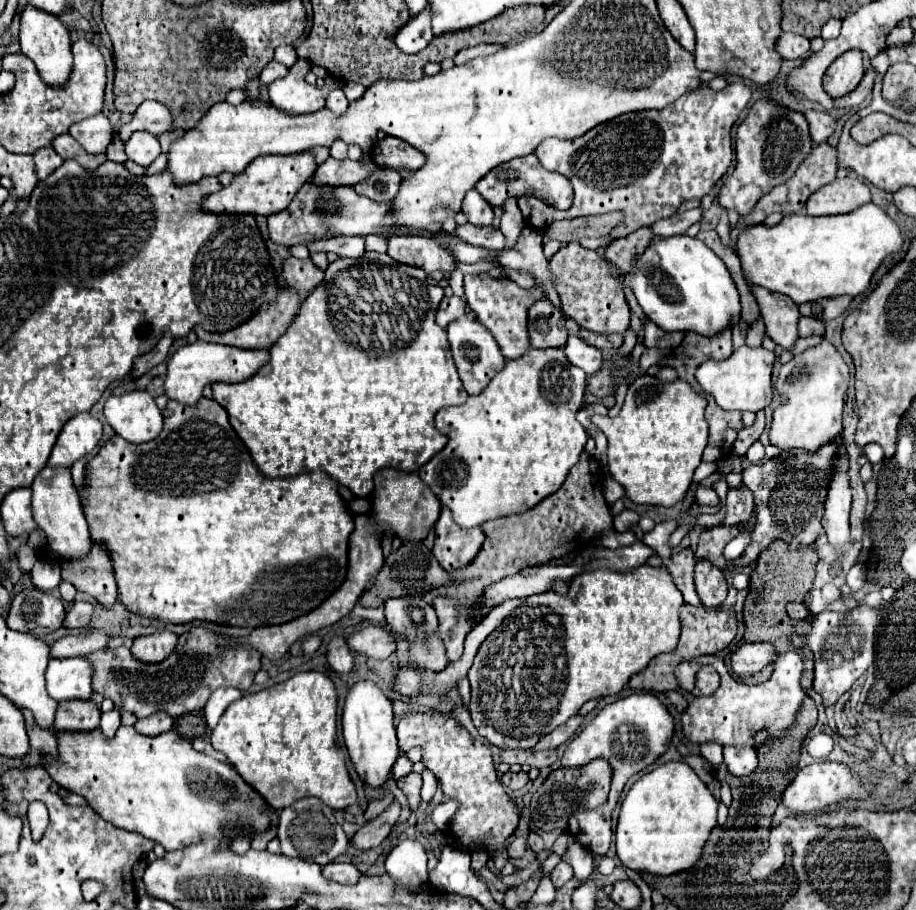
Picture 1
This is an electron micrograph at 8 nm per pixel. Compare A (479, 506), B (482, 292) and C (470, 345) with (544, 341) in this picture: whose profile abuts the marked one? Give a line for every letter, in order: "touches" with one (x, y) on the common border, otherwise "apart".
A: touches (547, 348)
B: touches (527, 320)
C: apart

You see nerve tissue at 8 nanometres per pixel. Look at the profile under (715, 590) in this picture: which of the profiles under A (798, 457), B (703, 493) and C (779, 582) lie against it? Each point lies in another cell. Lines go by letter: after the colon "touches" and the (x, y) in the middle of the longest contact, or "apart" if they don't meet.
A: touches (711, 563)
B: apart
C: apart

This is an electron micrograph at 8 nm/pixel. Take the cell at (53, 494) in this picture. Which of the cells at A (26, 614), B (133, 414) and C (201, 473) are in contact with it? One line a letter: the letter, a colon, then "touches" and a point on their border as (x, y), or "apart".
A: apart
B: apart
C: touches (84, 516)

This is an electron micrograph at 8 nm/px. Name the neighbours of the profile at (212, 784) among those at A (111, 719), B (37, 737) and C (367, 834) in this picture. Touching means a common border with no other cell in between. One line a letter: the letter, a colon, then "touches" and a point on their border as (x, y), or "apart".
A: touches (107, 736)
B: touches (56, 746)
C: apart

